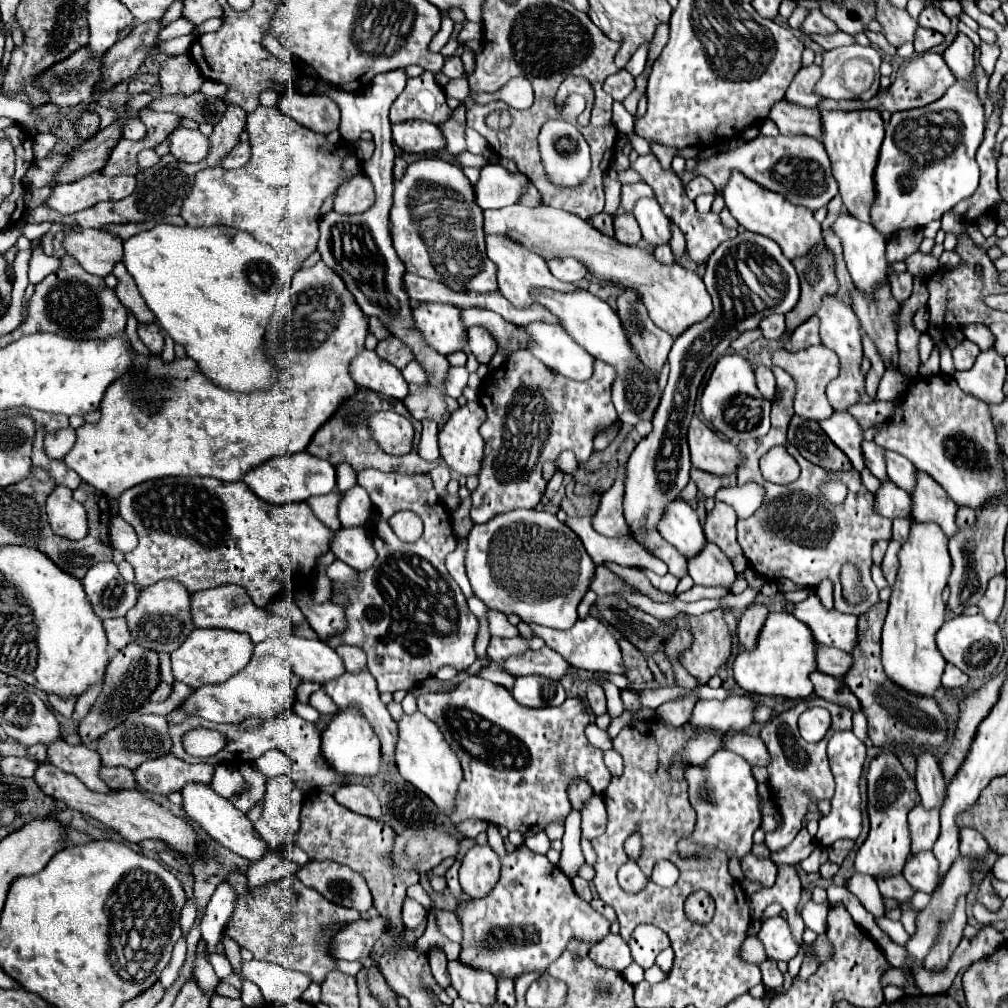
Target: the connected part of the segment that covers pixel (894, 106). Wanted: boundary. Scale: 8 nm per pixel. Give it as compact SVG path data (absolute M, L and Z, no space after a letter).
M925 52L913 60L905 60L897 72L897 80L891 84L889 90L879 92L871 98L871 108L857 108L857 110L876 109L878 111L889 110L889 112L901 112L911 108L927 106L935 100L939 100L947 88L955 82L955 74L949 70L949 66L943 62L941 54Z

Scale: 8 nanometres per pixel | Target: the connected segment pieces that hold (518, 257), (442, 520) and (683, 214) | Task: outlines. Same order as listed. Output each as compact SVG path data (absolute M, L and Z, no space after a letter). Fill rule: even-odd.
M487 234L485 236L485 244L487 244L487 256L497 264L497 280L499 280L499 292L517 308L519 306L529 306L533 300L529 296L531 288L551 288L551 290L561 290L561 292L569 292L569 290L577 290L573 284L565 284L561 280L557 280L545 260L539 254L533 254L529 248L521 246L519 242L513 242L513 238L509 238L507 234Z
M363 470L357 474L357 482L369 492L371 502L377 512L377 524L373 532L373 548L377 550L377 562L369 570L357 572L357 584L347 586L343 582L333 582L335 594L341 592L347 598L347 604L343 606L347 626L343 632L327 638L325 642L333 648L343 644L355 644L365 650L367 654L367 668L377 680L377 688L381 692L395 692L395 690L411 690L419 682L433 678L435 672L443 664L451 664L457 670L467 670L475 662L475 638L479 630L477 618L471 614L467 600L457 586L457 582L451 578L451 574L445 568L445 558L457 548L457 538L451 530L451 516L447 508L441 504L433 480L429 474L401 474L401 472L381 472L381 470ZM399 510L413 510L423 518L425 532L423 536L407 544L399 540L391 526L389 518Z
M649 154L649 156L639 156L635 162L631 162L631 168L643 178L643 182L647 182L647 184L653 188L655 198L657 198L657 202L661 204L665 216L681 228L681 232L685 234L685 240L687 240L687 252L689 252L689 256L691 256L695 262L703 262L721 242L725 242L725 240L737 236L737 230L725 228L725 226L721 224L721 218L719 218L719 216L715 216L715 214L699 214L697 208L695 208L695 202L687 198L685 188L683 188L683 184L681 184L681 178L679 178L675 172L663 170L661 164L657 162L657 158L655 158L653 154Z

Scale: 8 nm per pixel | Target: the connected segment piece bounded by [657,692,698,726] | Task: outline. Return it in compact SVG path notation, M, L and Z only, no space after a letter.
M693 692L691 696L681 698L677 702L669 702L665 706L659 706L657 708L657 720L673 724L673 726L683 726L689 720L691 710L693 710L693 706L695 706L697 700L697 695Z

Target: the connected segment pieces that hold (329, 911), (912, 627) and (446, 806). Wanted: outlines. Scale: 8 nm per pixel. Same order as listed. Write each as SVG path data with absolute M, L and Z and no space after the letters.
M233 870L227 874L227 882L237 890L237 906L223 932L241 948L247 948L255 960L275 962L285 968L305 972L317 984L321 984L329 972L337 970L337 960L329 954L327 942L333 930L361 918L357 910L337 904L333 906L333 902L325 900L321 894L317 894L317 890L297 882L295 876L243 890L243 874Z
M913 522L907 542L901 546L897 580L891 588L889 612L883 626L883 666L893 682L913 694L931 696L941 686L945 660L935 646L935 632L945 622L945 602L941 598L951 574L947 550L949 538L935 522Z
M419 710L413 714L403 714L397 722L399 726L399 738L395 746L395 764L401 772L401 776L411 782L417 790L427 794L445 814L451 812L457 786L463 778L461 766L449 744L445 742L439 728Z

